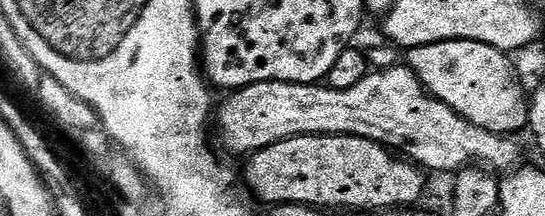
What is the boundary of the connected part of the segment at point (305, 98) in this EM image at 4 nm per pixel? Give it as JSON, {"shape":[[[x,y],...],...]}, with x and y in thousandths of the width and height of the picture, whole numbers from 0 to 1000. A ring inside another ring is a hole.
{"shape":[[[727,296],[716,306],[710,324],[697,324],[694,333],[675,333],[670,370],[661,370],[655,389],[648,389],[648,407],[639,417],[620,417],[598,389],[580,389],[569,380],[567,389],[545,389],[543,380],[481,380],[479,389],[457,389],[440,417],[422,421],[415,440],[417,454],[409,477],[400,477],[398,491],[398,583],[402,565],[402,657],[424,713],[446,713],[444,722],[459,722],[468,699],[479,685],[494,685],[494,667],[508,667],[525,639],[538,630],[560,630],[561,620],[639,620],[640,630],[655,630],[670,648],[684,648],[695,657],[701,676],[710,681],[719,704],[730,704],[741,736],[752,741],[763,769],[774,778],[778,792],[789,787],[828,787],[826,796],[840,796],[851,778],[862,773],[870,759],[879,778],[892,778],[903,796],[936,796],[954,764],[952,750],[960,731],[960,694],[945,662],[943,634],[927,620],[906,620],[890,593],[875,593],[875,574],[861,574],[861,556],[853,556],[839,519],[831,519],[831,500],[824,500],[817,477],[806,472],[802,458],[791,449],[783,431],[783,412],[769,384],[769,356],[758,338],[754,310],[745,296]]]}

